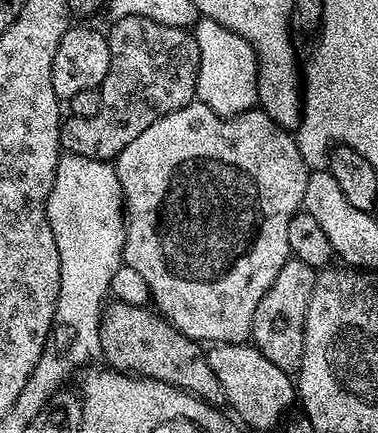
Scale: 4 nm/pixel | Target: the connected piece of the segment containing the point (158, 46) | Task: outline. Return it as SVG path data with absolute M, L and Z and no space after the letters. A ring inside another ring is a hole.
M142 16L119 18L118 20L113 20L110 25L110 28L107 28L107 39L109 41L109 65L107 66L107 74L103 78L103 82L99 89L101 94L99 114L95 114L91 118L69 116L68 118L62 119L61 122L61 146L66 153L74 156L82 156L83 158L91 158L92 160L103 160L106 162L112 161L130 142L135 142L135 138L139 138L139 134L143 134L143 130L147 130L147 126L159 122L159 118L163 118L167 114L171 114L183 106L194 103L197 95L197 71L199 70L199 46L197 45L197 39L193 36L192 31L184 28L176 28L175 26L167 26L163 22L155 22L151 18L143 18Z

